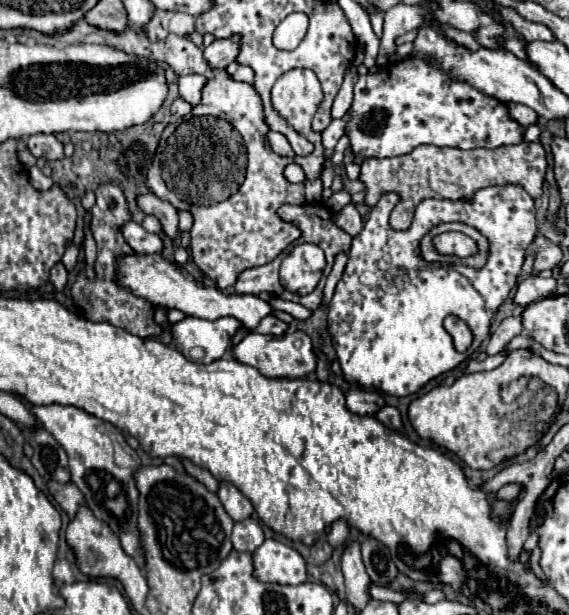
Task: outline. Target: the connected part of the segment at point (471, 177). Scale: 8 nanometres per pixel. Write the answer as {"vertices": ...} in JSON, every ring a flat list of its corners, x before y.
{"vertices":[[518,142,500,148,438,148,418,146,404,156,394,158,366,158,360,168,360,180,366,184,366,204,374,206,386,192,396,192,400,200,401,213,393,217,390,226,395,230,407,230,412,224,412,212,424,198,446,198,446,200,472,200,474,192,488,186,518,184,534,200,542,194,546,174,546,154,538,142]]}

